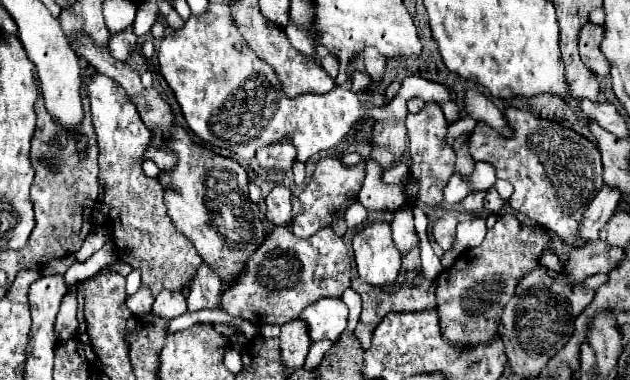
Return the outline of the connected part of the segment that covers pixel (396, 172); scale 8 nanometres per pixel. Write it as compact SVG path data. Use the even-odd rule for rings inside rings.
M399 162L399 164L395 164L393 168L383 170L381 180L387 182L387 184L405 184L407 176L409 176L409 168L407 168L407 164L405 164L405 162Z

